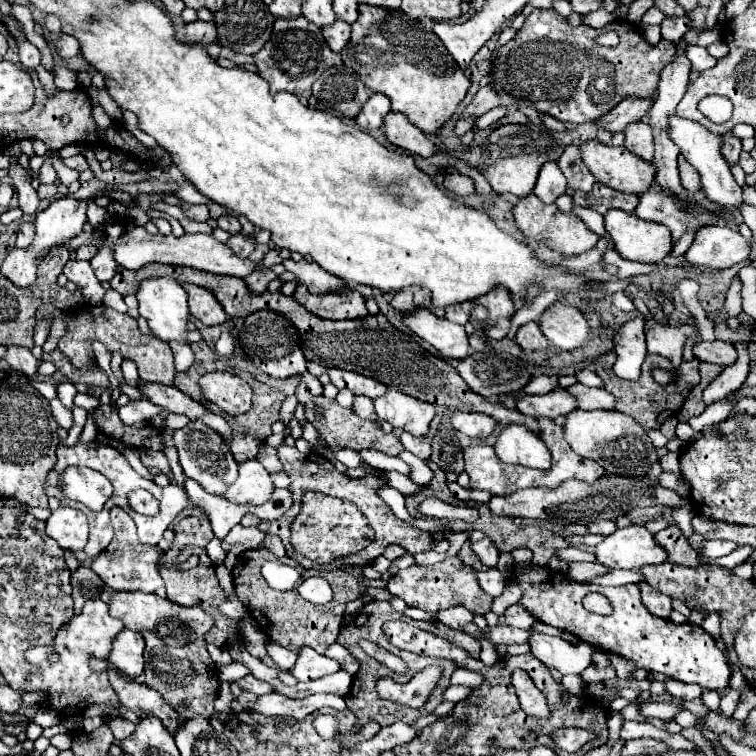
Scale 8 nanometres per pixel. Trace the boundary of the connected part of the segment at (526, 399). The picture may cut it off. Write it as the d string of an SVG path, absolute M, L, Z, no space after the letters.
M556 388L544 396L522 396L516 400L516 404L522 414L532 418L556 418L560 414L570 414L578 408L576 398L572 398L572 394L562 388Z

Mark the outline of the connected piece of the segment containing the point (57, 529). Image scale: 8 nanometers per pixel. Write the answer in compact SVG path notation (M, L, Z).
M58 508L46 520L46 534L58 542L60 548L78 552L88 542L88 518L74 508Z

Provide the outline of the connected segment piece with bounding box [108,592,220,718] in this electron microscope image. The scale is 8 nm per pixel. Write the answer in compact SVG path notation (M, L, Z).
M112 592L110 594L110 614L120 618L126 628L136 630L146 640L144 650L144 676L142 682L148 688L160 692L168 706L172 706L180 716L200 714L210 718L214 714L214 700L218 696L218 668L206 652L204 634L212 628L212 618L200 608L184 608L156 594L144 592Z

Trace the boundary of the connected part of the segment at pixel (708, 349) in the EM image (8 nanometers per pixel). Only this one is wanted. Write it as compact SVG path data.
M700 340L698 344L694 344L692 348L694 356L698 360L710 362L710 364L720 364L720 366L730 366L736 360L736 348L728 342L720 342L720 340Z

